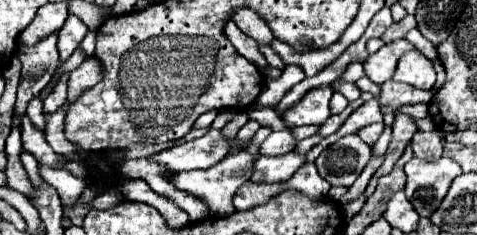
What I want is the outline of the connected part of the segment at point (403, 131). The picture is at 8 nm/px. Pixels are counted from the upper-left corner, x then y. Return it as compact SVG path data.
M399 114L395 116L395 124L393 124L393 138L391 138L391 144L389 144L389 150L385 154L385 160L381 164L381 168L375 172L373 178L379 178L379 176L385 176L393 170L395 162L401 158L405 146L411 142L413 134L417 132L415 124L413 124L413 118L409 118L407 114Z

